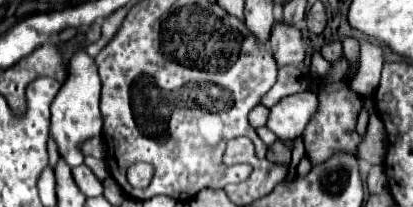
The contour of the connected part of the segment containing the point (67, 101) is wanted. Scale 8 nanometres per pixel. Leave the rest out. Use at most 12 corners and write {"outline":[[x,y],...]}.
{"outline":[[85,49],[51,103],[51,135],[71,167],[101,135],[101,79]]}

